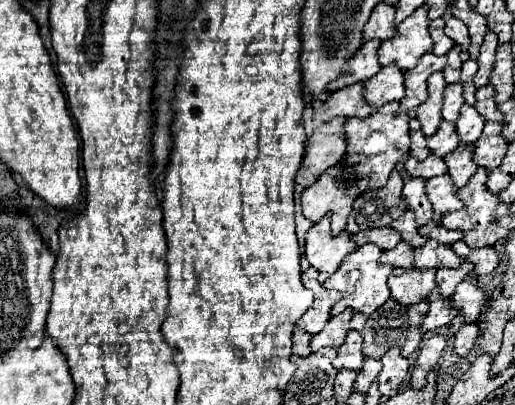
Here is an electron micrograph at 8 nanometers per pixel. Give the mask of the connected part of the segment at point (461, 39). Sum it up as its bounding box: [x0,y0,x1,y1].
[446,16,470,58]

